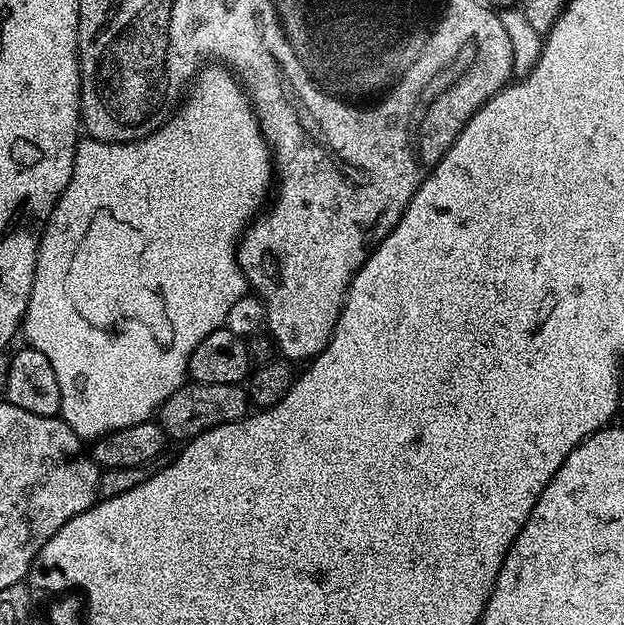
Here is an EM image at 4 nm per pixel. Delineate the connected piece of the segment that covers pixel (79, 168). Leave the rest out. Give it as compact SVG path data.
M209 66L201 68L184 102L170 116L170 120L148 137L139 139L137 143L105 143L89 137L79 138L78 148L74 150L72 177L64 193L60 193L38 242L34 284L20 331L23 336L26 334L25 342L29 346L48 357L56 373L56 382L60 385L60 418L83 441L100 439L110 431L128 429L128 425L140 425L153 420L164 401L168 401L168 397L172 397L172 393L176 393L176 389L187 382L192 349L196 349L196 345L200 345L208 333L226 326L228 309L232 309L234 302L240 301L240 297L248 293L246 278L238 264L238 241L259 214L258 206L265 201L266 190L269 187L271 190L272 148L262 133L251 96L239 76L225 66Z

